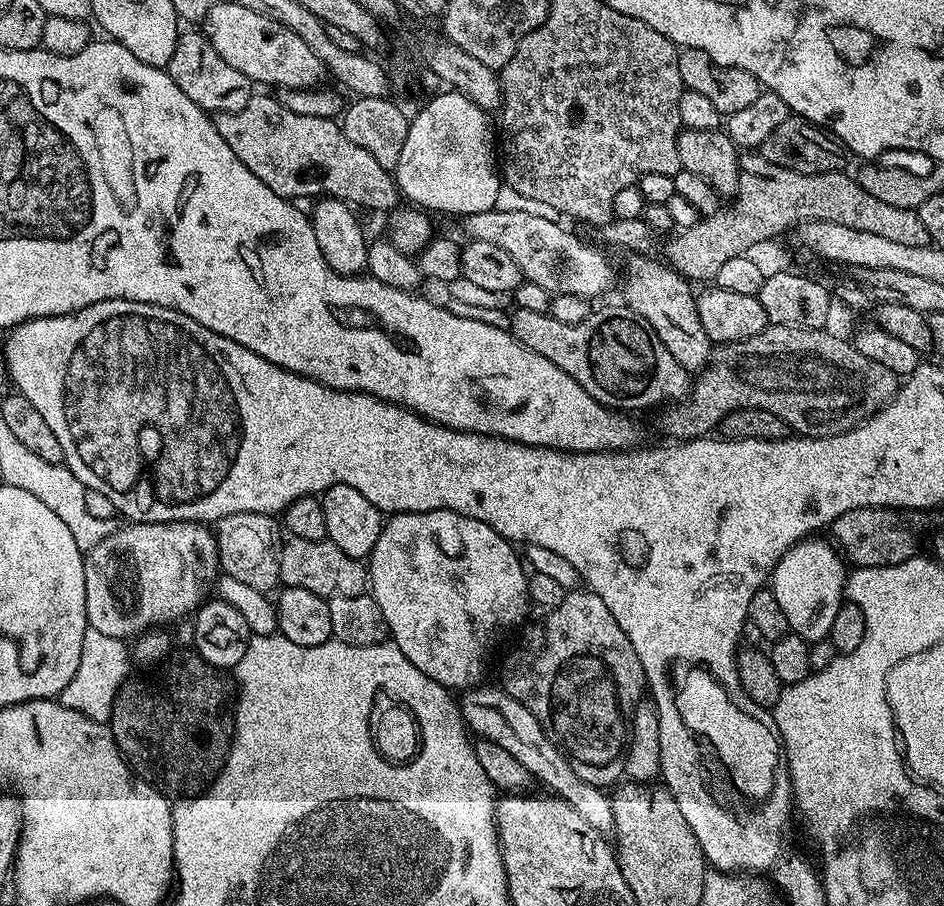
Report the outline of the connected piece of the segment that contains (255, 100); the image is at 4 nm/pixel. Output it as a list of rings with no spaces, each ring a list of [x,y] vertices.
[[[253,94],[250,102],[237,112],[217,112],[214,127],[226,142],[230,152],[236,155],[236,163],[246,166],[254,178],[262,178],[274,194],[285,198],[312,196],[311,198],[331,198],[342,200],[349,206],[373,208],[376,212],[387,213],[401,203],[400,190],[396,186],[393,173],[378,166],[378,161],[369,152],[362,150],[355,142],[346,138],[343,127],[335,119],[310,118],[306,114],[293,114],[273,96]]]

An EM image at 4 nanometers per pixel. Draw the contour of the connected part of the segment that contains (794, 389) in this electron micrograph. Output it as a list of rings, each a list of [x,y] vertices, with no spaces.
[[[773,324],[742,342],[721,344],[712,353],[712,359],[695,377],[683,402],[672,402],[659,413],[660,428],[676,442],[698,440],[715,433],[720,419],[739,408],[770,410],[788,424],[793,433],[801,436],[837,436],[870,419],[896,396],[898,378],[886,366],[858,354],[855,343],[835,336],[829,330],[805,328],[791,324]]]

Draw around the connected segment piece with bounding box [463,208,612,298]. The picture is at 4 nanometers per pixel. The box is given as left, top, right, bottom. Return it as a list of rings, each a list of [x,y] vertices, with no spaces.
[[[492,209],[482,214],[472,214],[464,221],[465,237],[468,240],[484,241],[499,246],[514,262],[518,262],[521,277],[534,282],[553,294],[578,294],[585,298],[600,296],[612,284],[612,264],[598,249],[582,242],[576,235],[568,232],[559,221],[535,217],[525,211]]]

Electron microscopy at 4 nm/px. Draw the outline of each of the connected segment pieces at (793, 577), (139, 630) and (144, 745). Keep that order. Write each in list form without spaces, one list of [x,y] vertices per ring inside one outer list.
[[[805,538],[799,540],[776,564],[770,577],[770,587],[782,614],[786,614],[791,635],[815,642],[828,635],[841,604],[846,600],[846,561],[827,539]]]
[[[175,520],[169,524],[128,522],[125,525],[125,528],[124,525],[117,527],[115,532],[102,538],[102,542],[84,557],[88,626],[121,642],[131,641],[157,626],[168,626],[164,624],[171,620],[191,617],[209,599],[221,575],[216,533],[207,523]]]
[[[189,654],[181,664],[173,666],[172,673],[169,674],[168,681],[165,682],[164,689],[161,692],[151,692],[146,685],[139,684],[135,678],[129,679],[121,688],[120,695],[117,696],[112,707],[112,719],[110,721],[112,737],[116,739],[116,745],[120,747],[120,754],[127,760],[128,767],[141,781],[159,788],[169,798],[191,798],[208,791],[212,781],[224,770],[224,764],[227,763],[228,755],[232,749],[232,737],[234,735],[234,688],[233,685],[232,688],[228,685],[228,680],[224,676],[227,675],[221,669],[210,666],[198,655]]]

